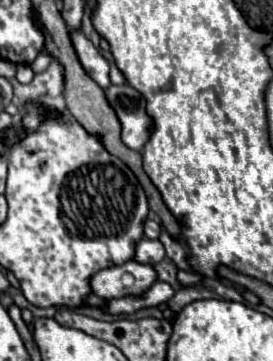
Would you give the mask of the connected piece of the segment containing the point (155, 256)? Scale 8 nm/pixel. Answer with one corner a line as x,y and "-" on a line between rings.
142,237
140,243
136,245
136,261
138,263
148,263
148,265
156,265
164,259
166,251
164,251
164,245
158,241
158,239
146,239

